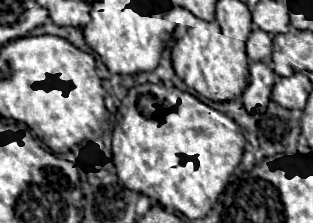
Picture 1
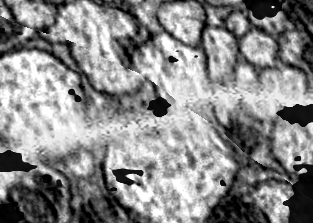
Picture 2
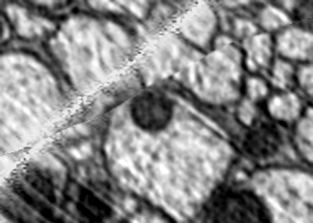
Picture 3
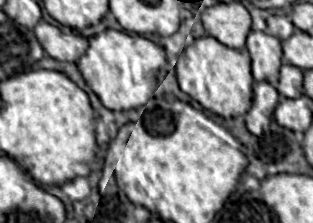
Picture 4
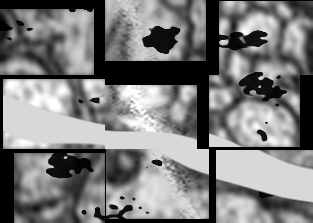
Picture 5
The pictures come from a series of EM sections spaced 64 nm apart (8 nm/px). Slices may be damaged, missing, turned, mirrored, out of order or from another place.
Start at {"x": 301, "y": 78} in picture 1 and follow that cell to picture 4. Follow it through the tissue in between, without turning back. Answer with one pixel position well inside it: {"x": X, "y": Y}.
{"x": 293, "y": 114}

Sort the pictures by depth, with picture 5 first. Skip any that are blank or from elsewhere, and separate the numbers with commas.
5, 3, 4, 2, 1

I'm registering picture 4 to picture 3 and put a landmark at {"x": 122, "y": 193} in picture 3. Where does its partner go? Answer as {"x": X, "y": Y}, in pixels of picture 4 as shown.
{"x": 133, "y": 204}

